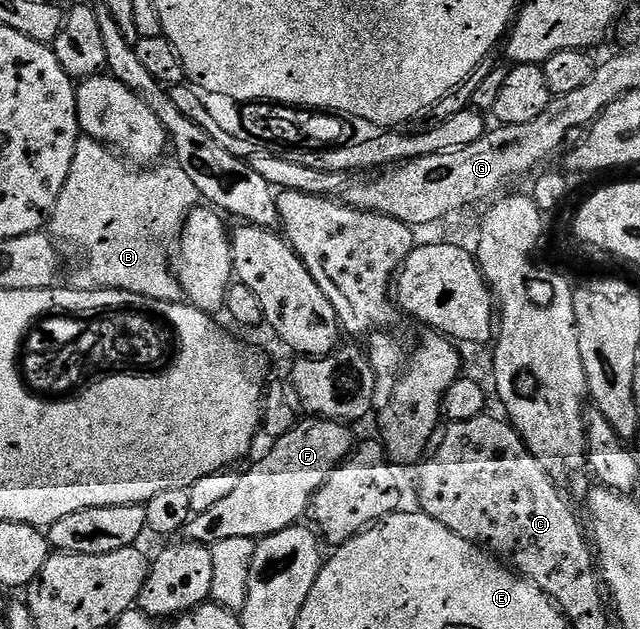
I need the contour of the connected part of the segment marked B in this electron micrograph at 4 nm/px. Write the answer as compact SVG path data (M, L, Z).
M80 136L73 151L69 177L65 179L65 187L61 187L61 195L57 195L55 208L49 214L50 236L58 239L64 246L71 245L76 259L79 260L79 270L69 281L70 288L116 289L129 291L133 295L145 295L158 301L178 301L183 297L183 289L169 264L167 245L176 244L187 216L200 204L199 192L197 187L193 187L189 175L181 171L174 159L164 160L150 171L140 172L143 173L140 177L130 173L126 167L128 168L108 146L89 136Z

